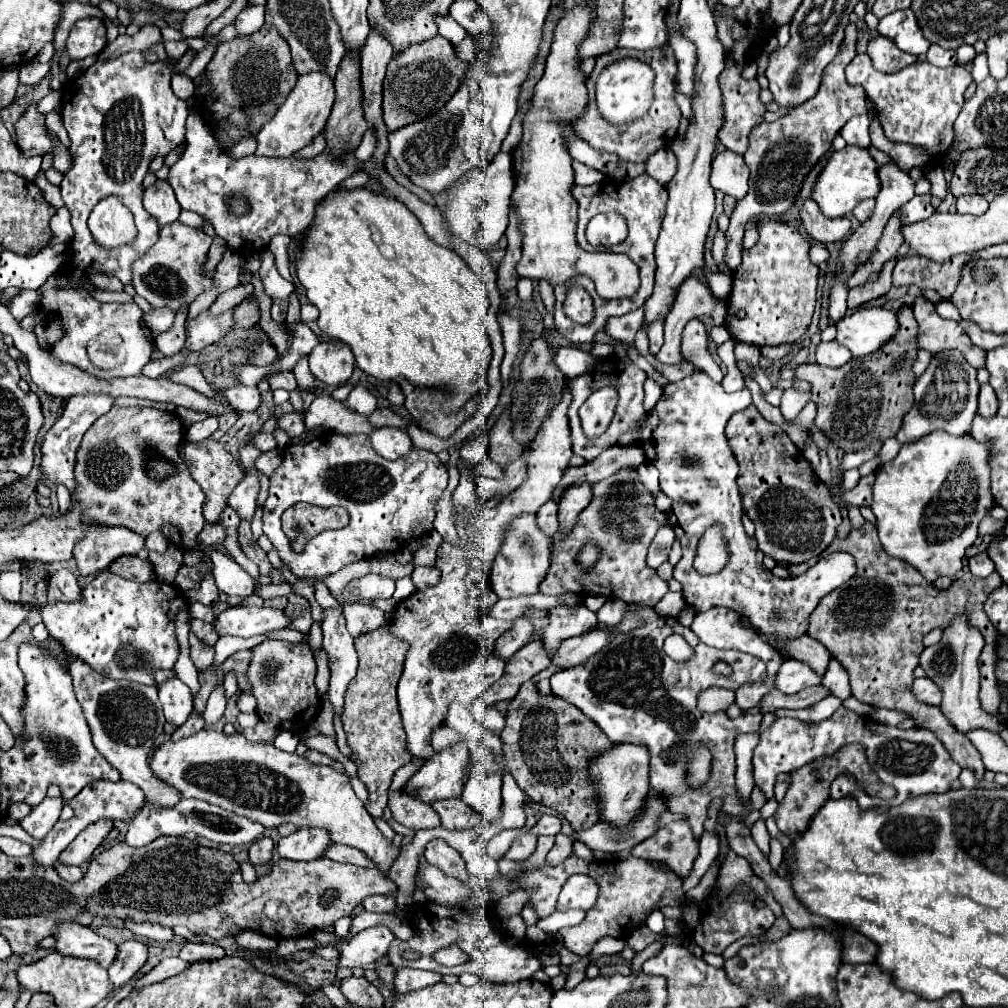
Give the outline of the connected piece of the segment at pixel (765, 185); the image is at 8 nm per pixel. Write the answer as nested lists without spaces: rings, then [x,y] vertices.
[[[850,23],[846,27],[846,47],[824,69],[824,79],[822,79],[820,91],[812,99],[808,99],[806,103],[802,103],[788,115],[778,117],[774,123],[760,123],[760,127],[756,127],[756,131],[752,131],[750,147],[744,153],[744,161],[752,173],[750,175],[750,191],[744,199],[740,199],[736,203],[736,209],[730,215],[730,227],[726,231],[726,241],[728,241],[726,265],[730,269],[736,269],[740,265],[740,257],[742,257],[742,241],[740,239],[744,235],[746,223],[758,215],[776,217],[776,215],[784,213],[786,209],[790,209],[808,171],[832,147],[834,135],[844,127],[844,123],[848,119],[868,113],[866,91],[862,87],[848,85],[848,81],[844,77],[846,65],[856,57],[856,47],[854,47],[856,35],[858,35],[856,25]]]

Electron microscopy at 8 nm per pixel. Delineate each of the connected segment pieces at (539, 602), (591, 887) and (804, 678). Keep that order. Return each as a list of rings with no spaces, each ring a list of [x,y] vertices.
[[[540,593],[534,595],[522,595],[516,599],[500,599],[492,611],[484,611],[484,615],[492,615],[498,619],[518,619],[522,617],[528,609],[538,609],[544,611],[548,607],[554,607],[558,603],[558,597],[546,597]]]
[[[572,875],[564,883],[564,891],[560,893],[560,899],[558,899],[558,909],[560,911],[570,911],[570,909],[590,911],[596,903],[596,897],[598,897],[598,885],[592,877]]]
[[[788,659],[782,663],[778,677],[776,677],[776,689],[784,691],[784,693],[798,693],[804,687],[810,685],[818,685],[822,681],[822,677],[804,661],[798,659]]]

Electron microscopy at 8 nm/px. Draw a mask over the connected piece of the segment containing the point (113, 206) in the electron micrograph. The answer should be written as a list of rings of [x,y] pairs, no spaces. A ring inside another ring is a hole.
[[[116,197],[102,199],[94,207],[88,219],[88,227],[96,245],[100,245],[106,251],[128,245],[138,235],[132,213]]]

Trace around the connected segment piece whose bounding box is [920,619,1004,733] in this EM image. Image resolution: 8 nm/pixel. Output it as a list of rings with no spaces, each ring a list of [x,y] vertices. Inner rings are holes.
[[[958,619],[944,631],[942,639],[938,645],[926,647],[924,655],[920,659],[920,665],[926,669],[926,677],[930,677],[944,693],[940,709],[944,715],[950,719],[958,731],[968,733],[974,729],[986,729],[992,733],[1000,733],[1004,729],[1004,719],[1000,715],[990,715],[982,709],[980,699],[978,699],[978,689],[980,689],[980,675],[978,675],[978,657],[984,647],[984,637],[976,627],[968,627],[964,619]]]

